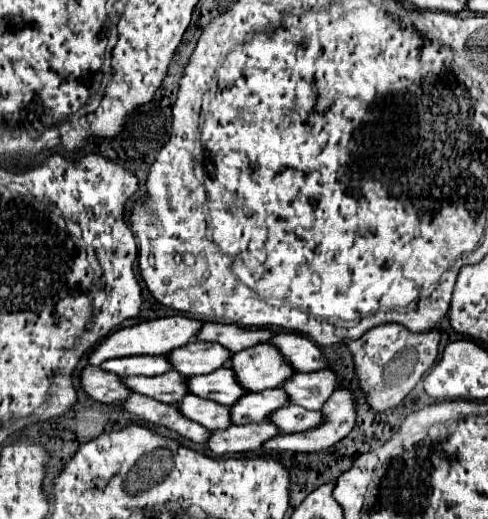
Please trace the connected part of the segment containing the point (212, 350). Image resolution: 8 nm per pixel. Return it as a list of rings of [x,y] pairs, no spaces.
[[[191,341],[189,345],[171,351],[167,357],[179,373],[195,377],[213,373],[215,369],[227,365],[227,357],[231,357],[231,351],[211,341]]]

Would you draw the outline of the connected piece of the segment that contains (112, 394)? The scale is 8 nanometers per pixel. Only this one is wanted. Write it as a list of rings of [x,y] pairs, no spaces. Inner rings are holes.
[[[87,365],[81,373],[81,385],[89,397],[101,403],[121,403],[129,395],[133,395],[127,385],[123,385],[123,379],[115,373],[107,373],[101,367]]]

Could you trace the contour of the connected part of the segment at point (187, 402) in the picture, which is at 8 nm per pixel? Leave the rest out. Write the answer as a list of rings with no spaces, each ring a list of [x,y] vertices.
[[[189,393],[181,405],[181,413],[197,423],[201,423],[207,429],[227,429],[231,423],[231,411],[225,405],[215,405],[215,401],[207,401],[203,397],[195,397]]]

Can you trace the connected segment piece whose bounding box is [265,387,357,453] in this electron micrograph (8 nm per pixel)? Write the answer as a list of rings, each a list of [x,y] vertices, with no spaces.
[[[351,387],[337,389],[321,409],[325,423],[303,433],[281,433],[265,443],[271,451],[323,451],[351,433],[357,421],[355,391]]]

